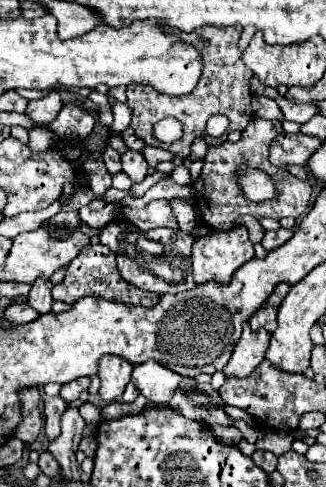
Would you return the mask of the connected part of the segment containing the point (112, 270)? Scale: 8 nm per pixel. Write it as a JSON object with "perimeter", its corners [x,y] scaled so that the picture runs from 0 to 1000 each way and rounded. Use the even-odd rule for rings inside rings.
{"perimeter":[[[273,501],[261,505],[212,542],[206,563],[193,571],[193,579],[169,583],[163,595],[163,616],[187,616],[206,624],[224,624],[230,616],[255,612],[255,608],[304,608],[322,616],[347,616],[347,620],[383,620],[383,624],[433,624],[433,628],[469,628],[469,620],[488,612],[482,604],[426,595],[420,587],[402,587],[396,579],[383,579],[365,559],[359,559],[359,542],[353,542],[353,522],[316,505],[316,501]]]}

